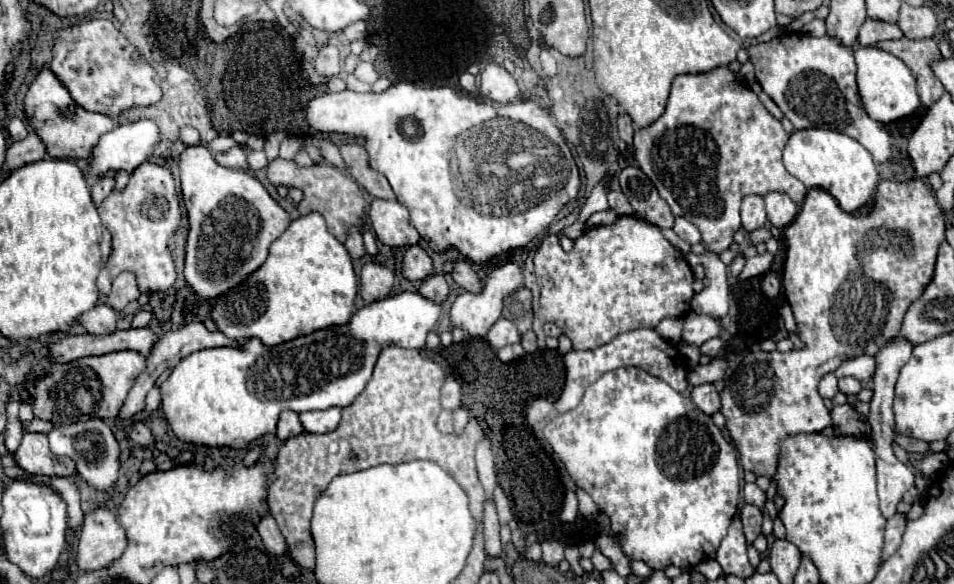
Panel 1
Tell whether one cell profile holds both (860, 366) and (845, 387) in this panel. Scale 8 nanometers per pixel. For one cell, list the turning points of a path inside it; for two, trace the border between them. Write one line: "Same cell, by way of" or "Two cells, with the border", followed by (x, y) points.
Two cells, with the border (839, 378), (854, 377), (863, 385)

